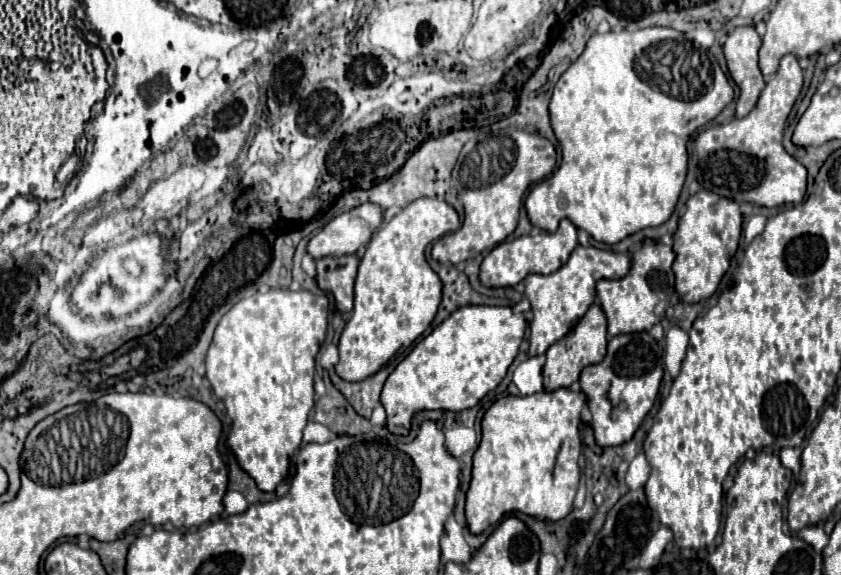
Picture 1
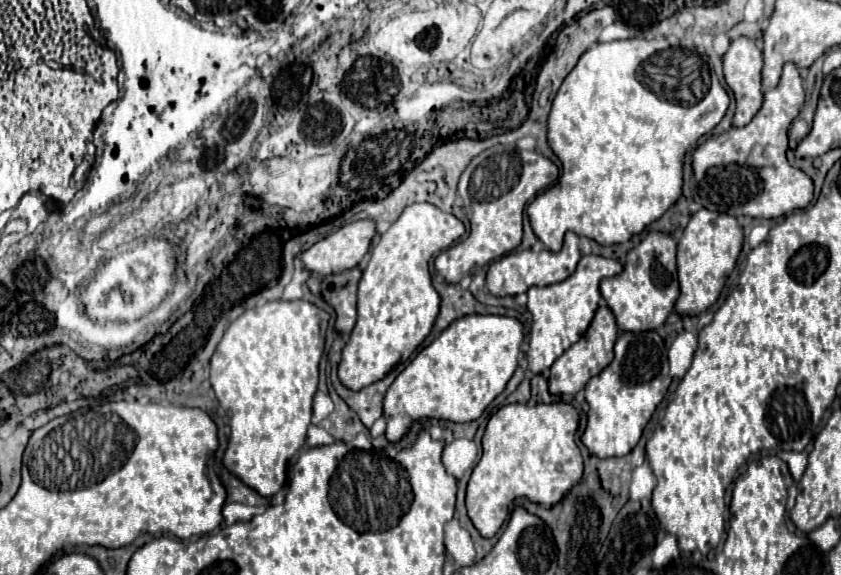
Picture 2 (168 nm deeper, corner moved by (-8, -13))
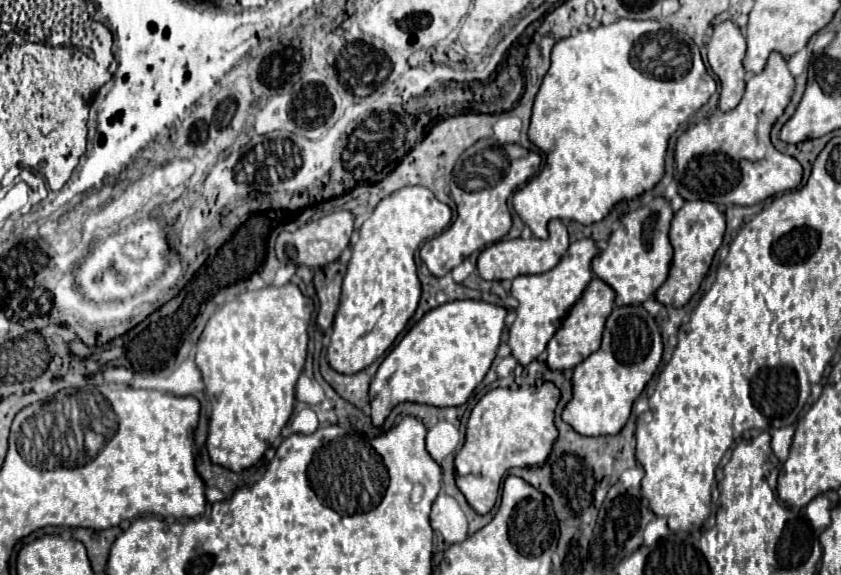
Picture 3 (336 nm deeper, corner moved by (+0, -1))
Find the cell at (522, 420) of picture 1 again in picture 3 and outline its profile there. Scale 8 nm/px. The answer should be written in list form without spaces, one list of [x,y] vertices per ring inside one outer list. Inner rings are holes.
[[[545,381],[541,387],[529,387],[529,389],[491,389],[477,401],[467,421],[465,443],[455,455],[457,487],[461,489],[467,503],[477,513],[485,515],[493,509],[499,496],[499,483],[507,473],[507,469],[511,469],[513,465],[541,465],[549,457],[553,441],[557,439],[557,429],[553,423],[557,401],[559,401],[559,389],[551,381]]]

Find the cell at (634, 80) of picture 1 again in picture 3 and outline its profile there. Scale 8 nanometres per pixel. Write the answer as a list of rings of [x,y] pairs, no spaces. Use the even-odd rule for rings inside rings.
[[[617,19],[615,23],[599,25],[597,29],[579,31],[571,37],[565,37],[565,39],[557,41],[553,51],[551,51],[551,67],[545,73],[543,83],[539,87],[539,93],[535,97],[531,125],[529,125],[529,141],[545,153],[545,169],[541,169],[531,181],[527,181],[527,185],[523,185],[521,189],[517,189],[513,193],[515,211],[519,213],[523,223],[533,231],[533,235],[539,237],[539,239],[547,237],[549,219],[571,219],[571,221],[579,221],[583,225],[591,225],[591,223],[601,221],[613,209],[613,205],[617,201],[621,201],[625,197],[637,197],[637,195],[649,191],[651,187],[655,187],[659,183],[659,179],[663,177],[663,171],[665,171],[665,151],[667,151],[669,137],[677,131],[677,125],[687,121],[697,109],[701,109],[709,101],[709,97],[715,93],[715,89],[717,89],[717,83],[707,73],[707,69],[701,61],[699,47],[693,43],[693,39],[689,39],[685,33],[683,33],[683,37],[675,35],[671,31],[671,27],[667,23],[661,23],[661,21],[653,21],[653,19],[647,19],[647,21]]]

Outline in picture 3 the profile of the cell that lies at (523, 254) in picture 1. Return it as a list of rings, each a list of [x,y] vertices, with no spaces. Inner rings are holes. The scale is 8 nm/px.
[[[551,219],[549,221],[549,237],[547,239],[503,239],[497,241],[489,247],[485,247],[477,259],[477,269],[479,275],[485,281],[503,281],[503,279],[515,279],[519,275],[539,275],[545,273],[549,269],[553,269],[559,259],[563,257],[563,253],[569,247],[569,235],[565,225],[559,219]]]

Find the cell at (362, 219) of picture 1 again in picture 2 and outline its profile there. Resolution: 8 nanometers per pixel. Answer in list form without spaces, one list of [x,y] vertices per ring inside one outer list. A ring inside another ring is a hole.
[[[371,219],[353,221],[303,251],[299,259],[311,273],[319,273],[323,277],[353,269],[369,251],[375,233],[377,229]]]

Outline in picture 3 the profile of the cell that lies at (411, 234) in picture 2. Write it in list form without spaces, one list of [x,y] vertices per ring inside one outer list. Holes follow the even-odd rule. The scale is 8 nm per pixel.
[[[423,185],[401,187],[379,201],[371,217],[359,227],[359,239],[351,247],[351,259],[343,277],[341,303],[327,347],[327,359],[335,371],[357,373],[393,345],[415,313],[421,297],[413,255],[425,239],[439,235],[449,223],[451,209]]]

